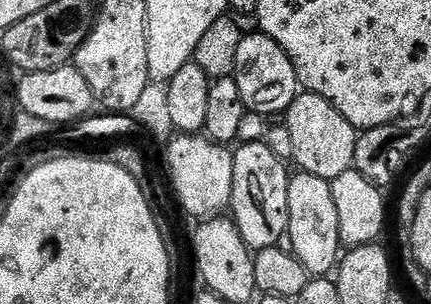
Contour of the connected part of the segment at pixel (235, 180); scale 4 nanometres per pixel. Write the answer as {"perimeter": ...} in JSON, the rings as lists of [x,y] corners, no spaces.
{"perimeter":[[[265,141],[243,142],[233,151],[232,164],[232,200],[229,213],[232,215],[236,228],[249,246],[251,251],[257,252],[264,248],[279,245],[288,234],[288,184],[292,177],[291,171],[286,171],[287,163],[266,146]]]}

